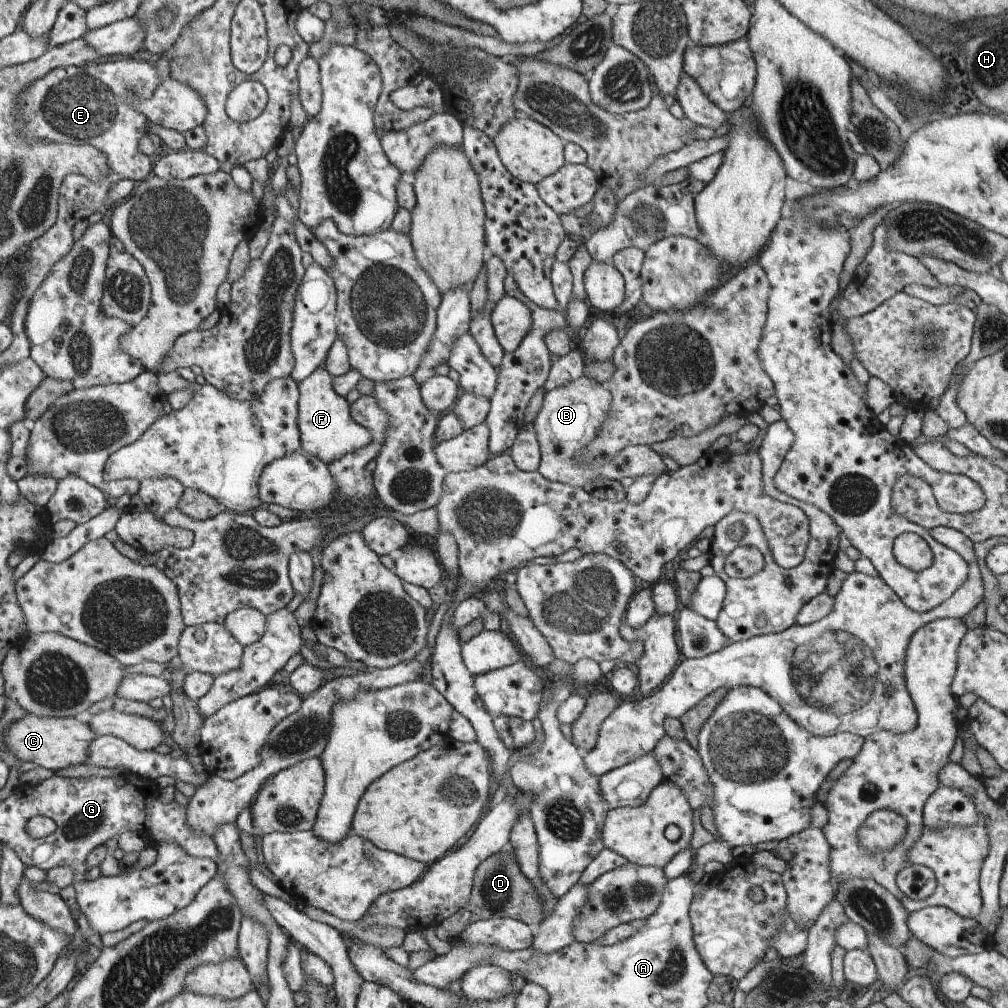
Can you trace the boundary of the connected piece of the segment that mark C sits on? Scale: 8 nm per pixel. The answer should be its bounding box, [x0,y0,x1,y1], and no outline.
[3,714,96,770]

